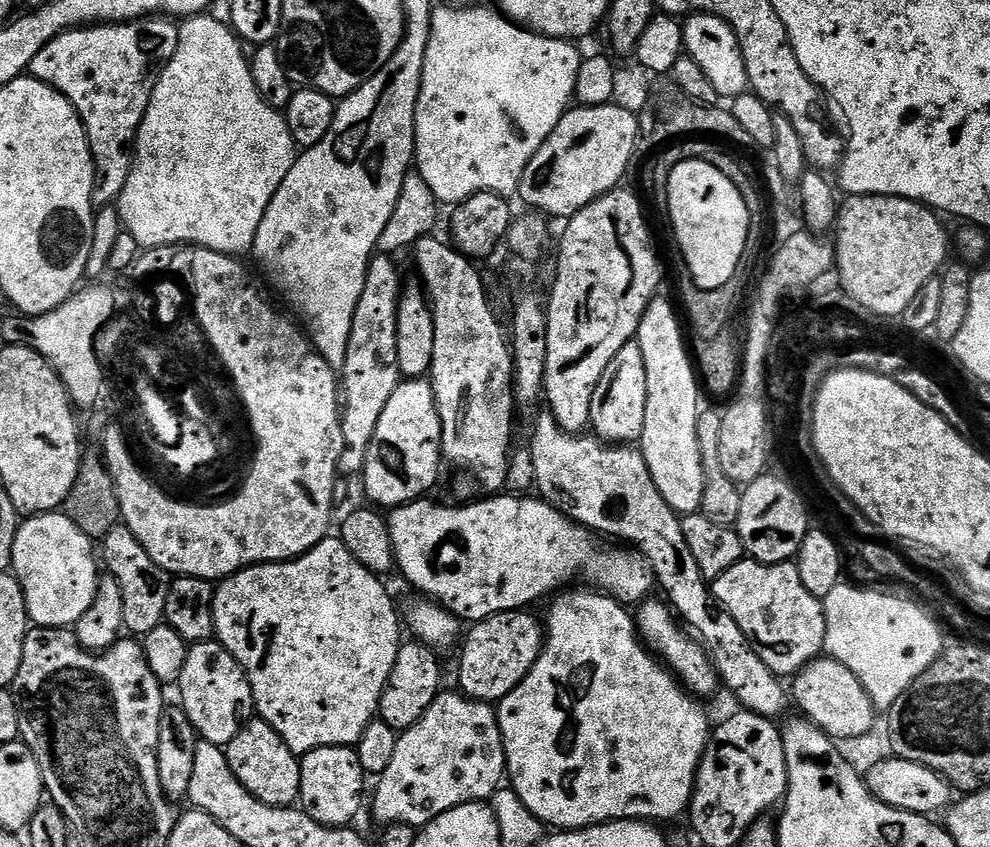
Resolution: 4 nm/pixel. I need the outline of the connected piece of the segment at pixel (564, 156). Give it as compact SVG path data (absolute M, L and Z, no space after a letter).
M616 103L569 107L558 122L558 126L554 126L550 138L542 142L538 154L530 158L530 166L526 166L520 179L518 196L532 207L529 209L548 218L553 218L552 216L571 218L575 212L582 211L586 206L590 206L590 202L594 202L599 196L605 196L619 185L616 183L627 174L628 163L631 162L636 148L638 149L640 121L633 109L631 112L630 109Z

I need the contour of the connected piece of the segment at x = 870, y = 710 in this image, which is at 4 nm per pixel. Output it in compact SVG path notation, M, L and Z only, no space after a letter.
M812 660L801 672L796 673L791 684L790 696L795 707L797 704L807 719L837 742L856 740L859 736L866 735L876 724L878 709L866 694L862 682L858 682L858 678L854 678L854 674L850 674L850 670L846 670L846 666L842 666L837 660Z

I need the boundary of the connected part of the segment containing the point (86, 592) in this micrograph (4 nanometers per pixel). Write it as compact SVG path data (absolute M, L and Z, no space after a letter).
M59 511L30 516L21 523L14 538L11 571L22 586L28 619L35 627L72 628L90 610L101 578L92 548L93 541Z

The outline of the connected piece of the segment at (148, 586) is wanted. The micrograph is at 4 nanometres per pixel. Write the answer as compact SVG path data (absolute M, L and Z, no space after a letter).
M122 522L104 536L102 547L102 564L108 567L105 568L107 575L113 576L118 586L122 586L124 627L133 637L142 638L159 624L165 623L166 594L170 594L173 577L162 570L162 566L158 566L150 554L146 554L142 542L138 542L138 538L134 538L134 534Z

